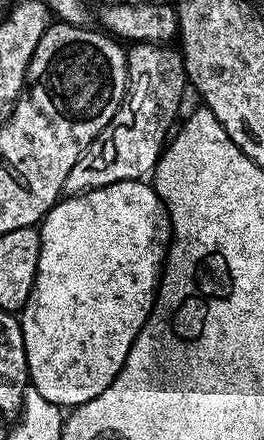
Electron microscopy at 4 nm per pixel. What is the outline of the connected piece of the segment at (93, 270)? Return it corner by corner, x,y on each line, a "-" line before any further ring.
131,179
118,181
114,185
99,187
81,195
70,195
61,198
44,216
38,227
40,233
40,252
38,253
38,269
34,277
34,285
23,311
19,312
22,325
22,337
26,337
26,361
30,386
42,393
47,401
54,405
71,409
86,401
94,401
102,389
106,389
118,377
126,357
130,353
130,345
138,337
142,325
146,325
146,317
150,317
152,306
156,300
156,289
160,285
160,276
164,270
164,261
168,257
168,244
172,242
172,218
151,182

